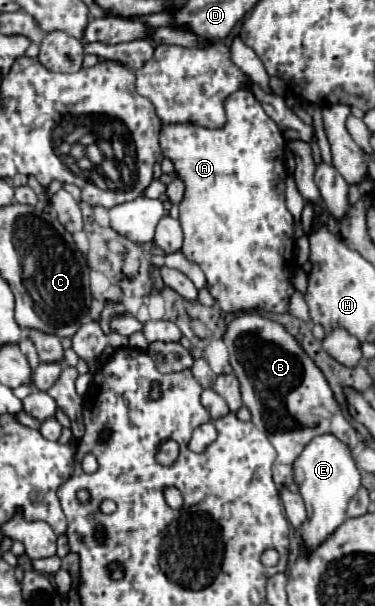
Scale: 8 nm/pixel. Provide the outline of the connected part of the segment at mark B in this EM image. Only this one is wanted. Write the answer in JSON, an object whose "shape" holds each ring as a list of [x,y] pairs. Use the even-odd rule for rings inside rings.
{"shape":[[[242,313],[226,325],[224,343],[230,351],[234,375],[240,381],[242,401],[252,413],[252,423],[266,433],[278,453],[274,461],[274,483],[278,487],[288,487],[294,481],[294,461],[306,443],[318,435],[334,435],[350,449],[356,449],[358,431],[346,421],[326,377],[280,323],[258,313]]]}

